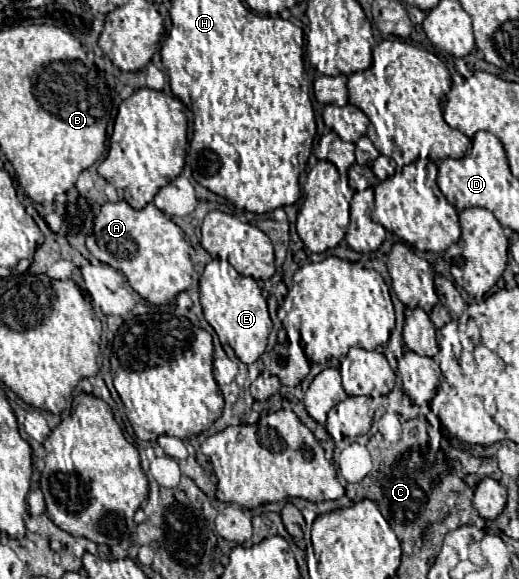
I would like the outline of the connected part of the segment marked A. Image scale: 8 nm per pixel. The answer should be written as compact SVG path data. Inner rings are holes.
M120 200L116 204L106 202L102 206L100 214L94 220L94 232L88 236L86 246L88 246L90 254L96 256L100 262L120 270L126 276L126 280L132 286L132 290L136 290L150 304L168 304L180 292L190 288L192 272L194 272L194 266L190 262L190 256L188 256L188 248L190 246L184 240L184 232L162 210L158 210L154 204L148 204L142 210L134 210L124 200Z

